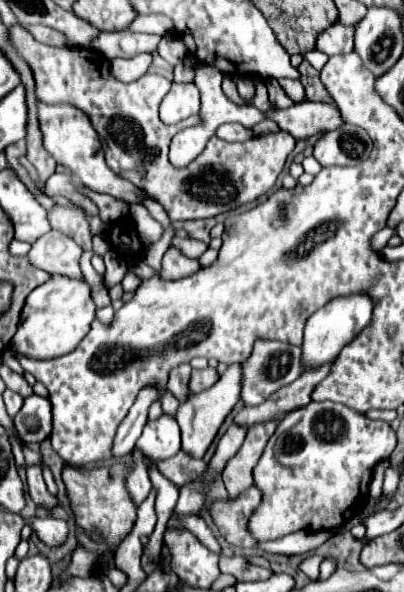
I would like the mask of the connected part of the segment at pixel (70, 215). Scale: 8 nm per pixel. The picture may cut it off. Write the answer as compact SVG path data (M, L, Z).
M56 205L48 211L48 221L52 229L58 229L64 235L72 237L72 241L76 241L82 247L82 251L92 251L92 233L80 209Z

